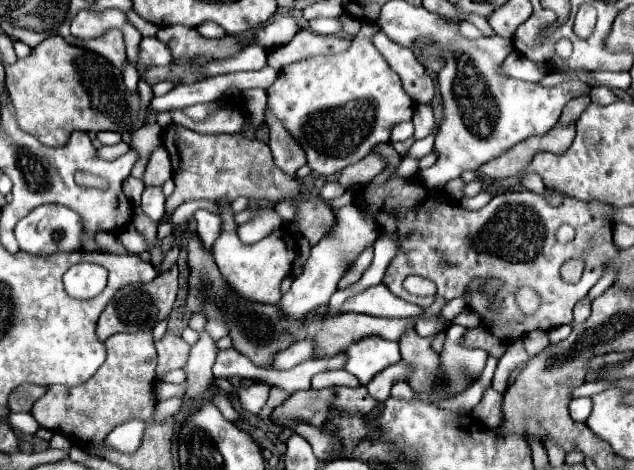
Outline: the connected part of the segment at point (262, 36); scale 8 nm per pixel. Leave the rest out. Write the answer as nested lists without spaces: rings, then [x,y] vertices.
[[[284,16],[284,18],[278,18],[278,20],[266,24],[264,28],[260,28],[254,36],[254,42],[262,44],[266,50],[272,50],[274,46],[288,44],[296,32],[298,32],[296,20]]]

